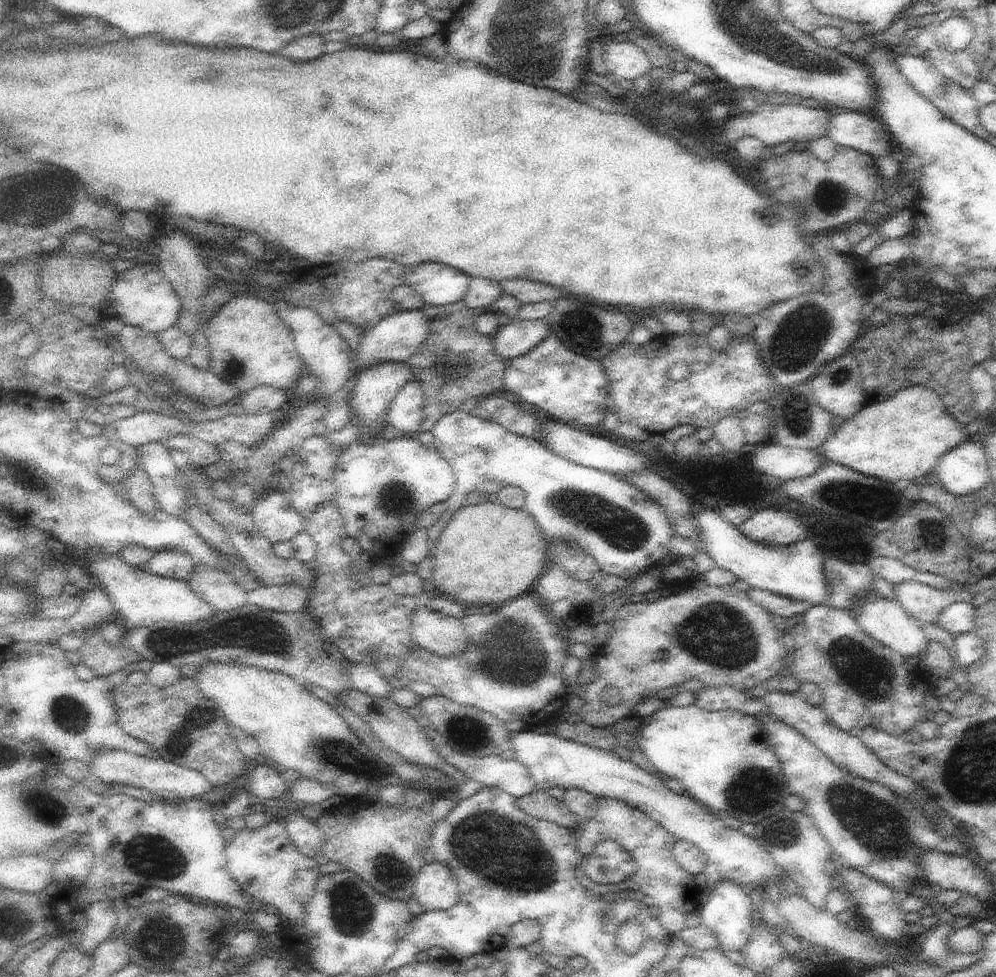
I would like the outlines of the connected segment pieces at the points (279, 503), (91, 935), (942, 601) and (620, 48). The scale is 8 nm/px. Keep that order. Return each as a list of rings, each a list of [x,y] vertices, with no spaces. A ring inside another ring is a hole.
[[[264,487],[261,491],[258,491],[252,514],[254,514],[254,520],[260,532],[272,544],[290,541],[305,530],[305,518],[300,516],[300,513],[294,508],[293,502],[288,500],[288,494],[282,487],[276,487],[275,489]]]
[[[110,897],[92,903],[87,912],[87,927],[76,948],[92,955],[95,950],[114,932],[118,926],[117,914]]]
[[[917,580],[901,582],[895,586],[894,593],[906,612],[922,624],[937,624],[938,615],[948,605],[969,599],[969,594],[964,591],[938,590]]]
[[[605,39],[603,59],[607,69],[617,80],[638,80],[642,82],[650,76],[653,68],[646,53],[632,42],[614,42]]]

